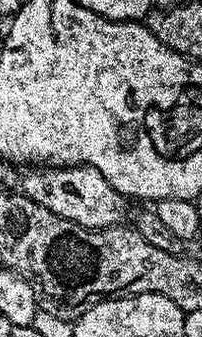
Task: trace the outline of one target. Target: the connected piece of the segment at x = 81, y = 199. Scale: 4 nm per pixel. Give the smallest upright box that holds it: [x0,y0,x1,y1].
[21,166,128,230]

